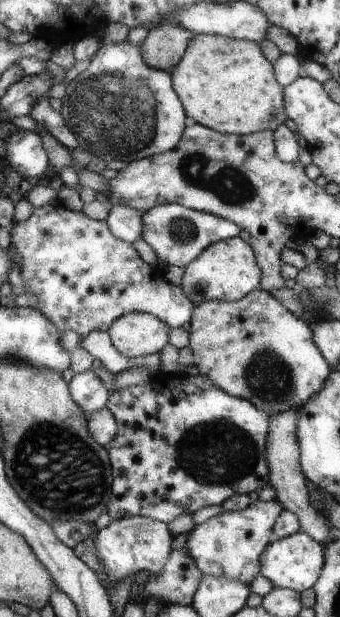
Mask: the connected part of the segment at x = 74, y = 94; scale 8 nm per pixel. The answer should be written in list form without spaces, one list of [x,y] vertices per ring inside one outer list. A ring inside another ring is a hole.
[[[130,42],[102,43],[96,56],[72,82],[66,86],[61,115],[66,126],[78,136],[77,143],[104,162],[120,162],[125,167],[137,160],[172,150],[184,138],[186,114],[181,97],[173,87],[169,70],[150,68],[142,56],[142,48]]]

